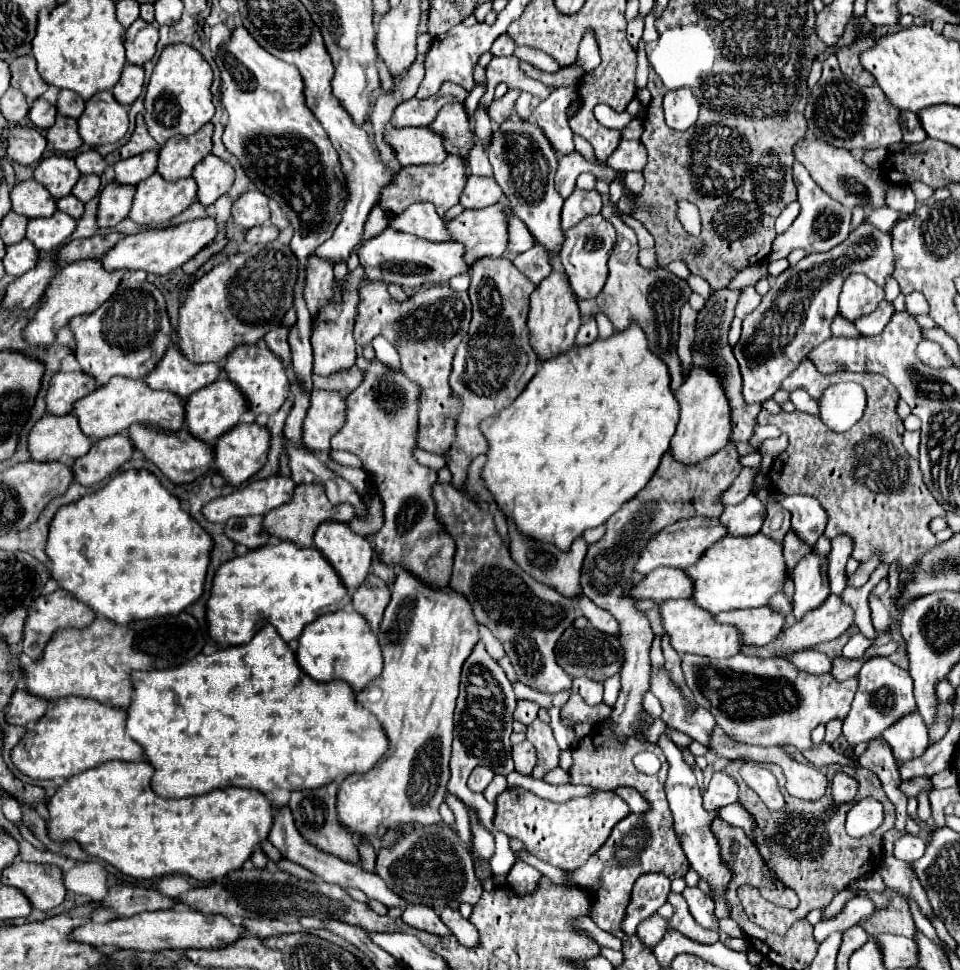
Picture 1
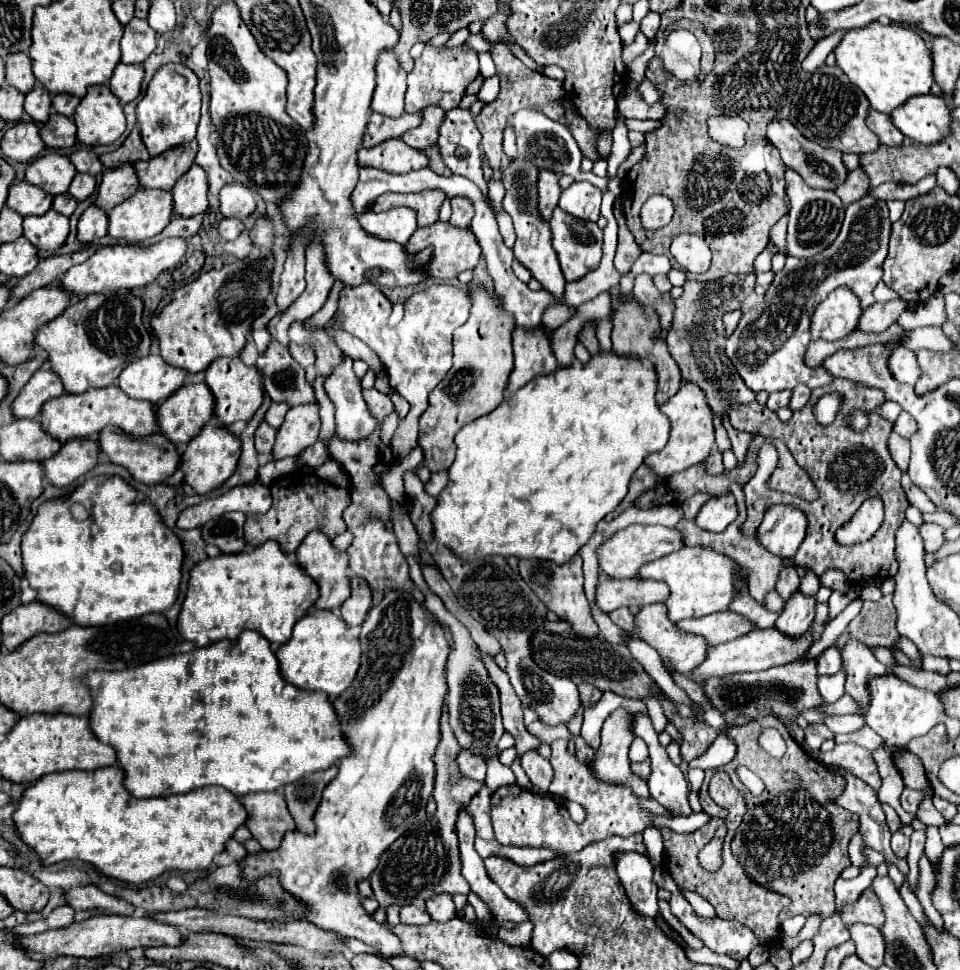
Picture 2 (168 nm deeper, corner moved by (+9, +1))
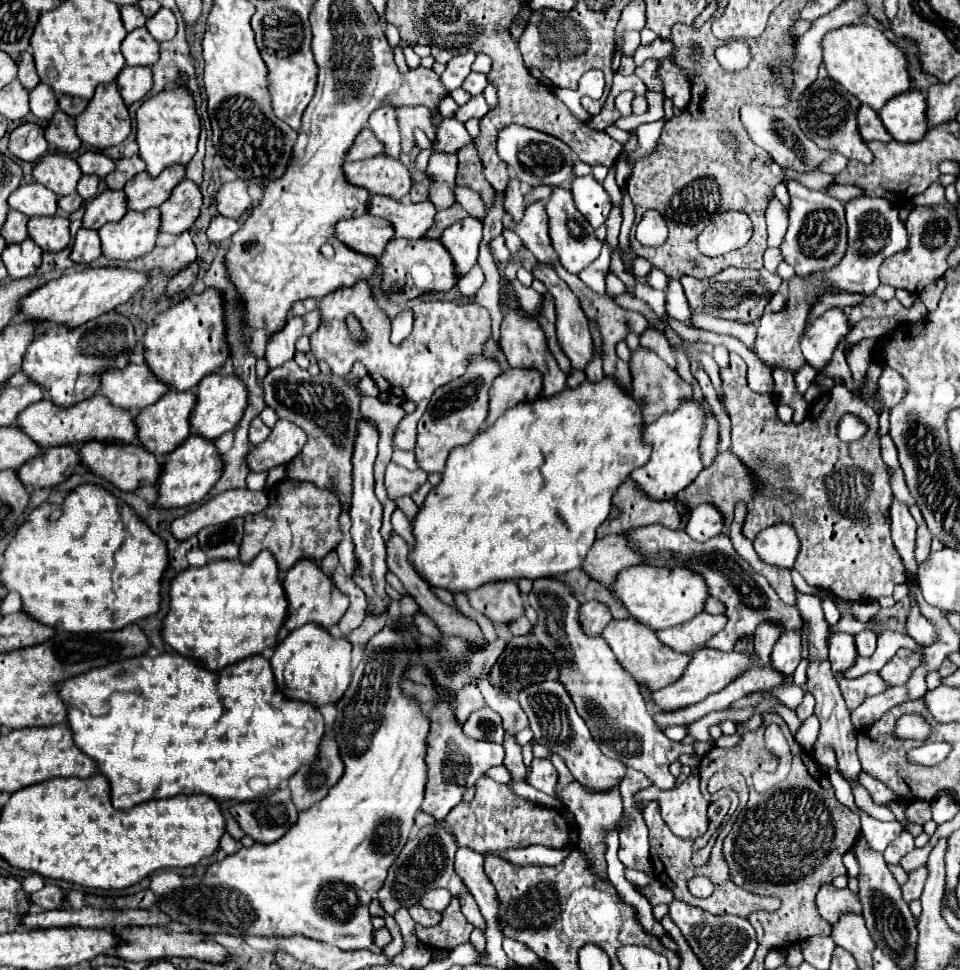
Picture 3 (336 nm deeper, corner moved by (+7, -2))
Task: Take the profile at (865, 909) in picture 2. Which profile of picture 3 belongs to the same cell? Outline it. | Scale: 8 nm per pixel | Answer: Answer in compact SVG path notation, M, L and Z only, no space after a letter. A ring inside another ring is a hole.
M821 885L817 897L815 897L815 905L819 915L829 921L835 923L839 921L841 911L855 911L861 913L861 903L859 897L853 895L849 889L837 889L835 885Z

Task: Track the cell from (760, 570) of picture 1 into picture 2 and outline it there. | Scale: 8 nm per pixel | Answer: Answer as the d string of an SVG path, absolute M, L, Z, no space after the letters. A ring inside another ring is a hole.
M683 546L675 554L669 554L665 558L659 558L647 566L641 568L639 576L641 578L651 578L651 580L661 580L667 582L671 588L671 596L667 598L667 608L669 608L669 618L673 622L685 620L685 618L701 618L713 612L727 610L729 604L739 596L735 588L737 580L737 564L733 558L727 558L727 554L719 554L715 550L707 550L701 546Z

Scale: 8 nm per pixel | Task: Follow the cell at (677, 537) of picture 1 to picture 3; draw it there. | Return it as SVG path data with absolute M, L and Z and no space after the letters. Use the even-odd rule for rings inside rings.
M607 535L603 539L595 539L581 569L591 581L609 587L621 569L637 565L639 559L641 557L629 549L625 535Z

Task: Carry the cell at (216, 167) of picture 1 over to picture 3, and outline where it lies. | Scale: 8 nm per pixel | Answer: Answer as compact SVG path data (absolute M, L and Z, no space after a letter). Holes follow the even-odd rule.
M183 179L173 189L171 197L159 207L159 211L161 211L161 229L159 231L167 231L167 233L175 233L175 235L179 235L181 231L187 231L199 217L201 203L203 203L203 197L201 197L199 187L193 181Z

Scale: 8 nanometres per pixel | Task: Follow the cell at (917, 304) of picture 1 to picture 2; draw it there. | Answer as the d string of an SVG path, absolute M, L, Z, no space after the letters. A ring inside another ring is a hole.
M879 282L877 288L875 288L875 298L877 298L877 302L889 302L889 300L897 298L897 294L889 286L885 286L883 282Z

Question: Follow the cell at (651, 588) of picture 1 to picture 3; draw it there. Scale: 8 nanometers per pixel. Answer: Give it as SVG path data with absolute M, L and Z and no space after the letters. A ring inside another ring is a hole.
M589 601L579 607L579 623L581 623L581 629L585 631L585 635L589 635L589 637L601 635L601 631L605 629L605 625L611 619L613 617L611 617L609 609L597 601Z

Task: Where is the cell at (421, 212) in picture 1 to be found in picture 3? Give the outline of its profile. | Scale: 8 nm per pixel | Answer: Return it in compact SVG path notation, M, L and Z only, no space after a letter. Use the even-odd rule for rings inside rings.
M369 213L345 219L335 225L337 239L349 249L367 255L367 257L381 257L385 245L393 237L393 225L381 217L373 217Z

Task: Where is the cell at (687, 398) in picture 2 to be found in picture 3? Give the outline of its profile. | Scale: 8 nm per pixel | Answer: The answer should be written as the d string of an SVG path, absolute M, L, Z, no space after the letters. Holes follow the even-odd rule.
M683 401L675 413L665 413L655 423L643 429L643 441L653 447L651 459L629 475L629 479L633 479L639 485L637 489L641 489L641 493L645 493L653 501L665 501L675 497L699 475L699 471L703 469L697 449L701 427L703 427L703 415L699 407L693 401Z

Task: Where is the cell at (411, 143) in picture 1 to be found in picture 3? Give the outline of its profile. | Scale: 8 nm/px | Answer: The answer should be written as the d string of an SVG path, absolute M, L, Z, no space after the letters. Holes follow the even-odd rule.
M373 157L365 161L345 163L345 179L351 185L367 189L371 195L393 197L393 201L401 201L411 189L411 177L407 167L391 157Z

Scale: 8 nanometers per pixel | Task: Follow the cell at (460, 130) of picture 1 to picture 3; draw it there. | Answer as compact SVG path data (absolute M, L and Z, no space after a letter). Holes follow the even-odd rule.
M397 107L397 123L399 123L399 133L401 133L403 153L409 153L413 149L413 129L415 127L421 127L431 139L435 135L431 127L429 109L425 107Z

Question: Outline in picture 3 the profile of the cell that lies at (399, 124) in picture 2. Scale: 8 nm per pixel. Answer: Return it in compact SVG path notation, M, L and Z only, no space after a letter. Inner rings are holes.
M363 129L357 135L357 141L353 141L349 153L345 155L345 161L361 161L369 157L377 157L383 151L383 145L375 139L371 129Z

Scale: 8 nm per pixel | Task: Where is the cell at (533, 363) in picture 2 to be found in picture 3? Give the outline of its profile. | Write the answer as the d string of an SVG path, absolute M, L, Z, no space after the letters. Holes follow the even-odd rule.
M509 369L501 373L489 389L489 415L483 427L491 427L513 405L533 401L541 393L541 373L535 369Z

